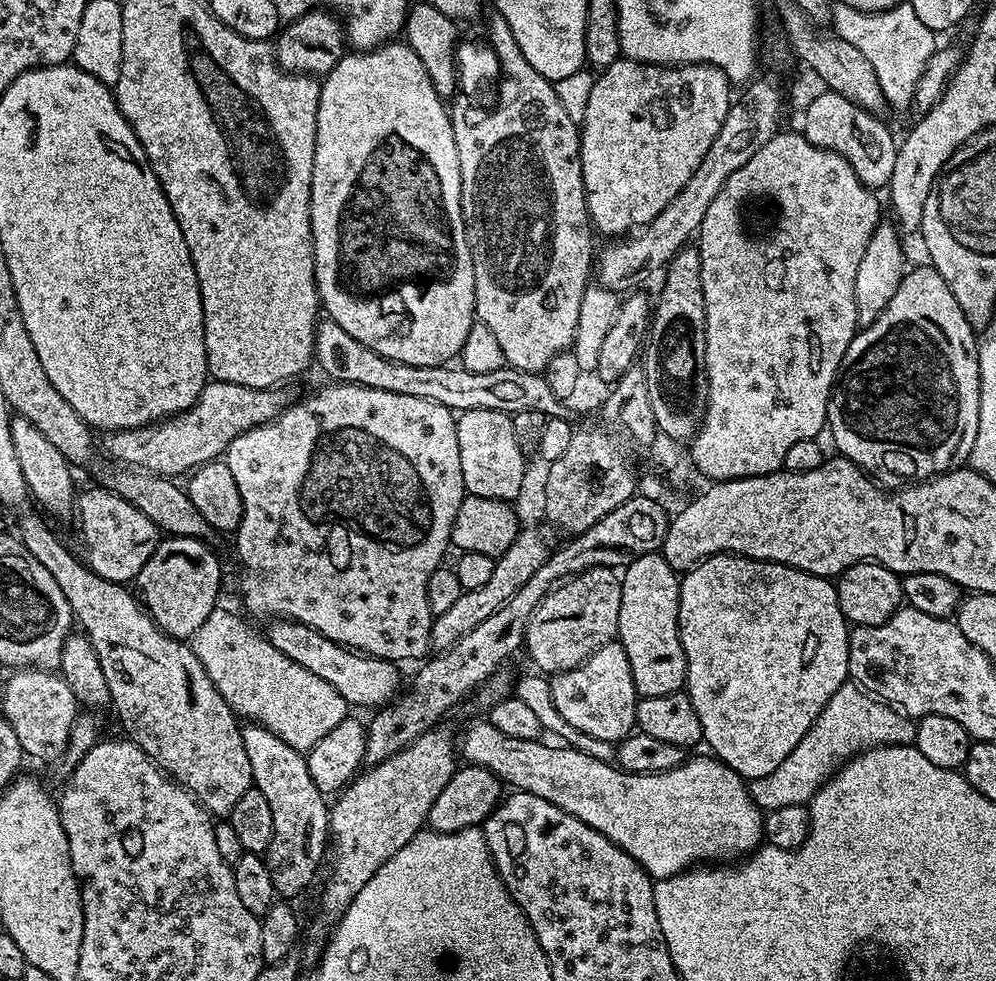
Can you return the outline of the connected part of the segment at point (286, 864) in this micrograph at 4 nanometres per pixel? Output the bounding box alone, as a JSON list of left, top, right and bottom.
[240,723,330,898]

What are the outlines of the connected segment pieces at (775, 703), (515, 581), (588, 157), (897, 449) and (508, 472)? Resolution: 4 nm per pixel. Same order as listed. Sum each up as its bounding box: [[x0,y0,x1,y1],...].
[[680,554,850,782],[432,526,550,650],[580,58,734,238],[827,266,980,482],[456,410,526,502]]

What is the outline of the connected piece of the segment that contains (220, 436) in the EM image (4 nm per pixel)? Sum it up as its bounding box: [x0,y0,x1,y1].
[107,379,290,478]

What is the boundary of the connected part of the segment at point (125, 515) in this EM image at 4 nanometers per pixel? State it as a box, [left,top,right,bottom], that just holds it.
[74,486,162,585]

